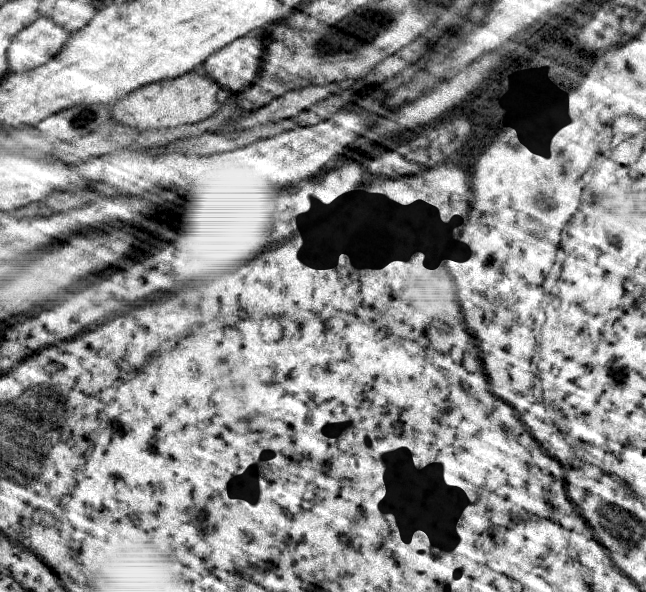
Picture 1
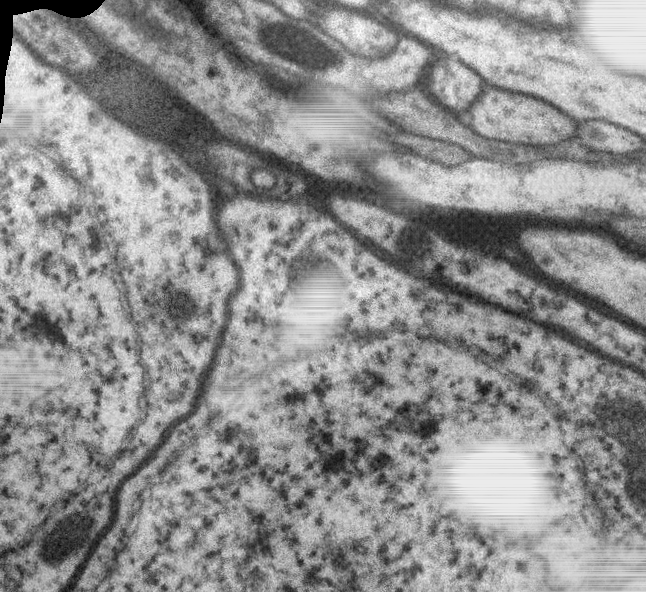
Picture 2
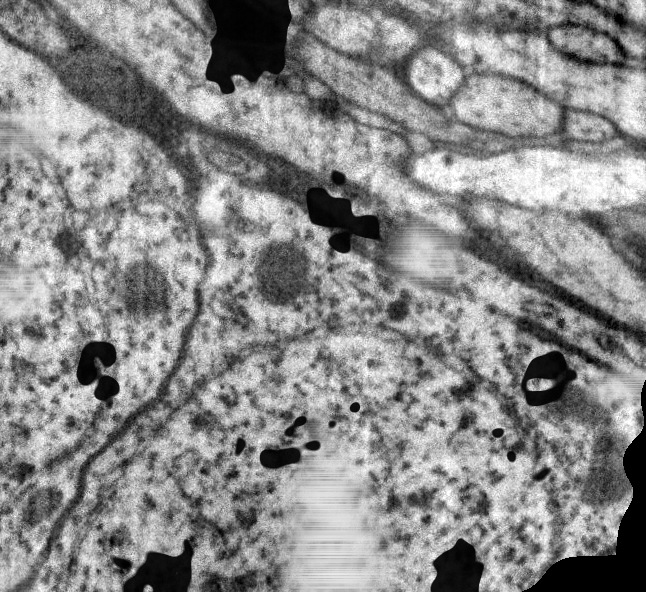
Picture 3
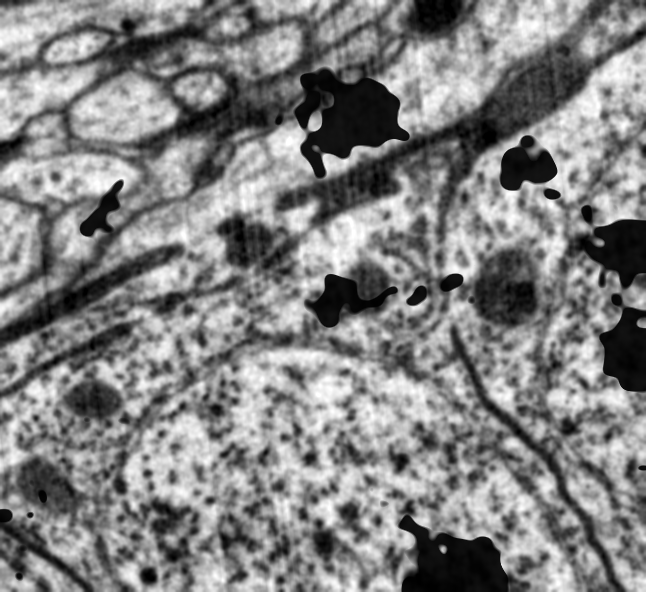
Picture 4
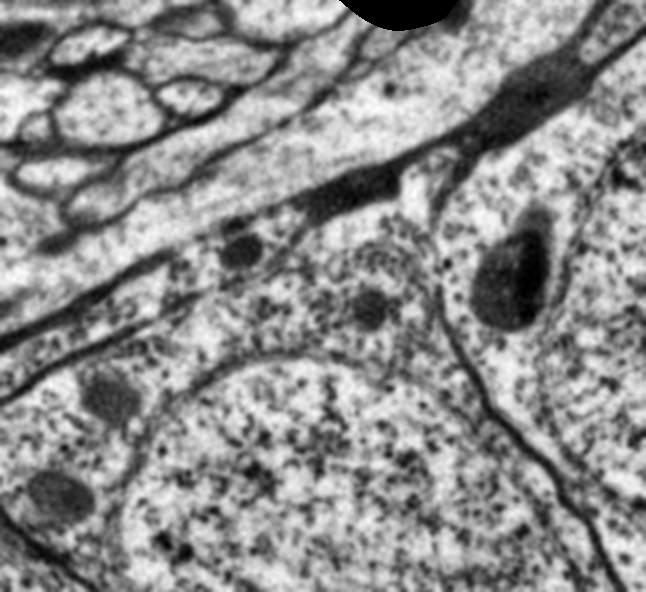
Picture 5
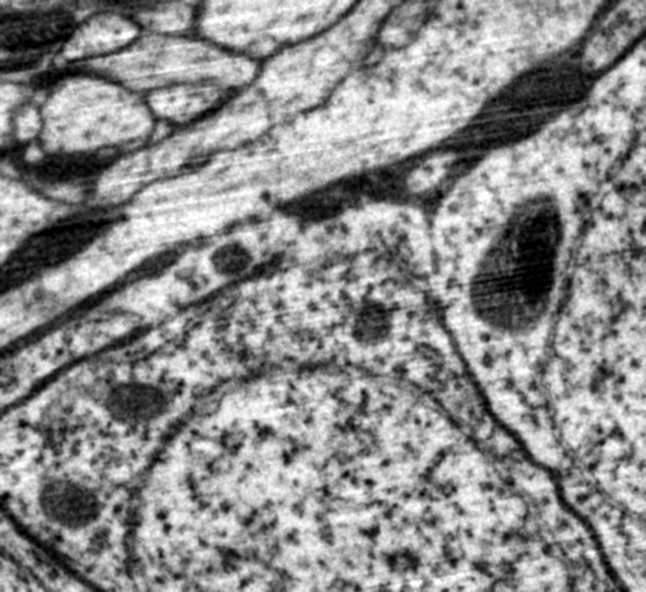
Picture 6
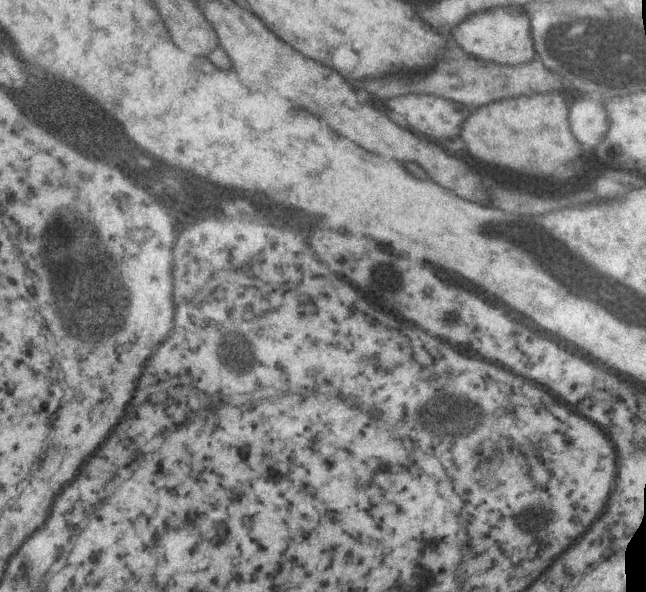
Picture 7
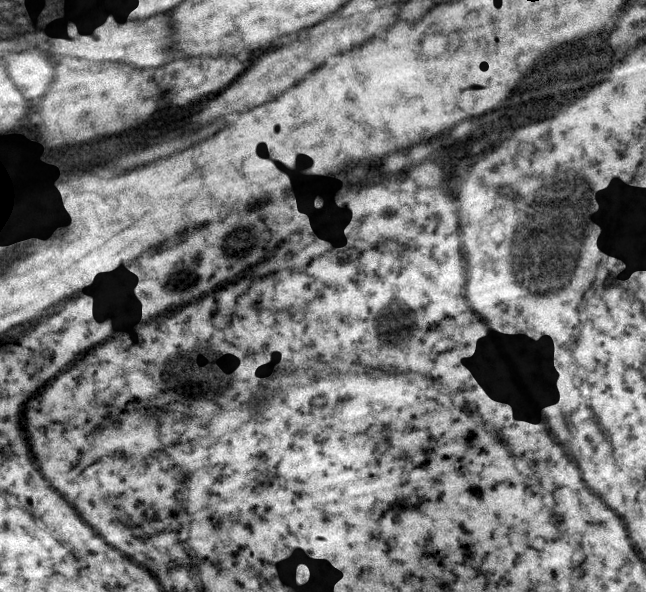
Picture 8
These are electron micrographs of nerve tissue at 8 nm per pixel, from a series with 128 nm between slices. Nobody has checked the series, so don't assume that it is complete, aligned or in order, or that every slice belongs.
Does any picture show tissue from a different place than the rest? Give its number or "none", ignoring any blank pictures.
none

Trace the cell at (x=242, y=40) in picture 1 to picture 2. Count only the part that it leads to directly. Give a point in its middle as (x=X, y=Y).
(x=452, y=84)

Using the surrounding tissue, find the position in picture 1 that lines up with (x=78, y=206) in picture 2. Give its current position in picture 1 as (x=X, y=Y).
(x=598, y=186)

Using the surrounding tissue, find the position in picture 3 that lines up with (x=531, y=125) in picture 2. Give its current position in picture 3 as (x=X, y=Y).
(x=501, y=111)

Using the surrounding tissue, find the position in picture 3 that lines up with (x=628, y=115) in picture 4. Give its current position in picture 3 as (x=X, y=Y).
(x=17, y=115)

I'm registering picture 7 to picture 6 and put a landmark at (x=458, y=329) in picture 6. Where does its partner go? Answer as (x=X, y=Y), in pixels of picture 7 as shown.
(x=148, y=342)

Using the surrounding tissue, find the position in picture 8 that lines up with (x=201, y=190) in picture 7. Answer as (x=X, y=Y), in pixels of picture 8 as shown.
(x=431, y=147)

